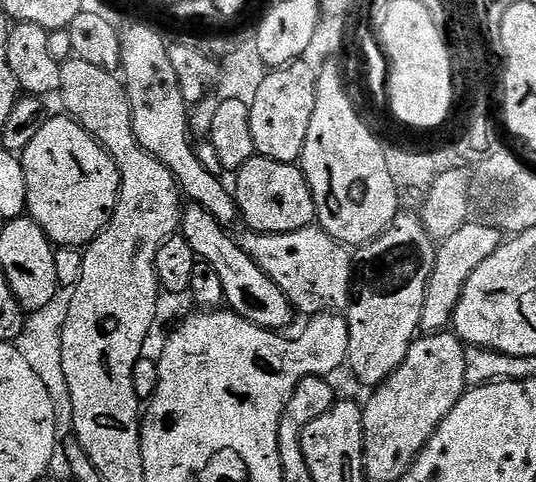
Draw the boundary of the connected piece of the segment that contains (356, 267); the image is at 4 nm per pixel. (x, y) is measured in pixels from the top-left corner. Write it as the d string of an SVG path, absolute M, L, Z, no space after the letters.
M400 212L389 224L389 228L381 232L381 236L358 247L353 258L353 270L357 275L353 286L353 301L345 311L349 328L346 365L364 387L374 388L382 384L405 360L411 343L420 333L421 308L425 304L425 288L433 272L436 249L436 243L425 228L422 217L418 213L407 212Z

